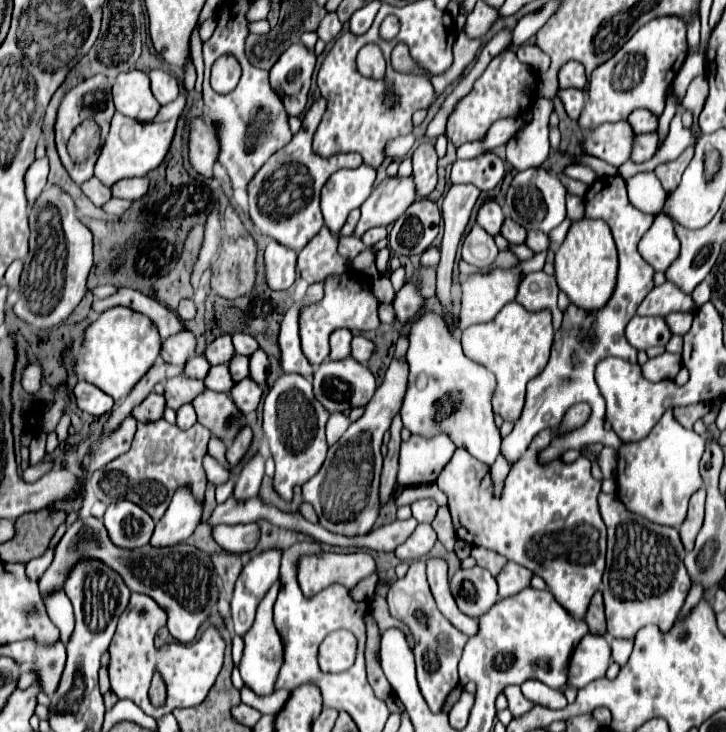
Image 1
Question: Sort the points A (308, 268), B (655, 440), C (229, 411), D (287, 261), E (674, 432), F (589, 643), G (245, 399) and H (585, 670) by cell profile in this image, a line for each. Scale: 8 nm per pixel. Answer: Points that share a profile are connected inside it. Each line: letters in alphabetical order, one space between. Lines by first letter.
A
B E
C
D
F H
G

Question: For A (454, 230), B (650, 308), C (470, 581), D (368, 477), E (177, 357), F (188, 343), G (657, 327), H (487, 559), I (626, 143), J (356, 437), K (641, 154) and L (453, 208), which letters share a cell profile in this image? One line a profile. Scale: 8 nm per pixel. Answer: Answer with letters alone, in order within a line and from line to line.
A L
B
C
D J
E F
G
H
I
K

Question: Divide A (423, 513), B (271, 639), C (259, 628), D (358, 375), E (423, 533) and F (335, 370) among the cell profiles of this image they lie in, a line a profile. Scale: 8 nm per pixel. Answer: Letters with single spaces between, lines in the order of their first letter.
A
B C
D F
E

